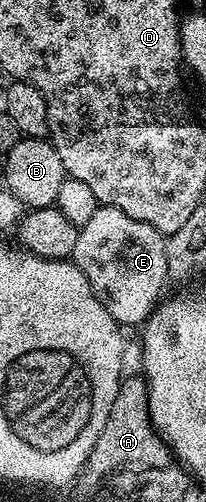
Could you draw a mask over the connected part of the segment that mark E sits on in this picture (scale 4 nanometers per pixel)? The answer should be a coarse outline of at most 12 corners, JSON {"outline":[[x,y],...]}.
{"outline":[[98,205],[72,261],[122,327],[171,275],[167,238]]}

